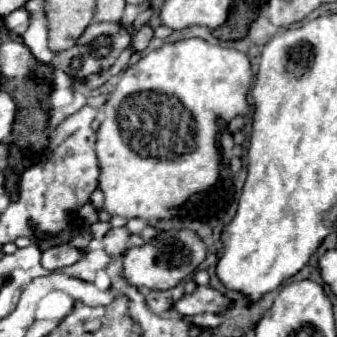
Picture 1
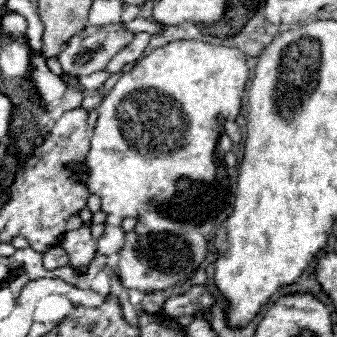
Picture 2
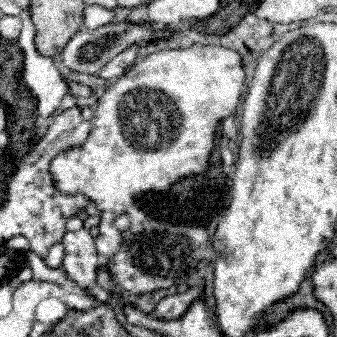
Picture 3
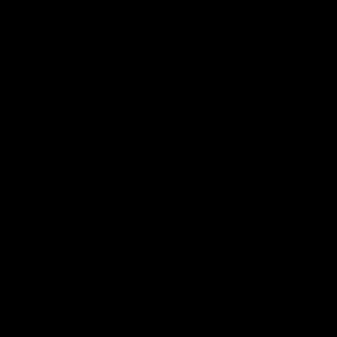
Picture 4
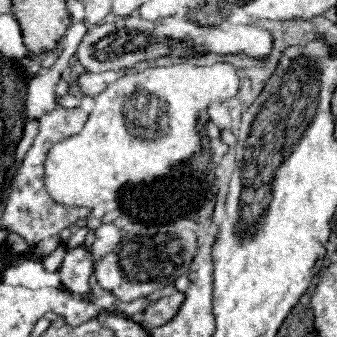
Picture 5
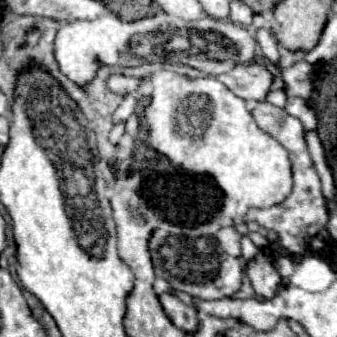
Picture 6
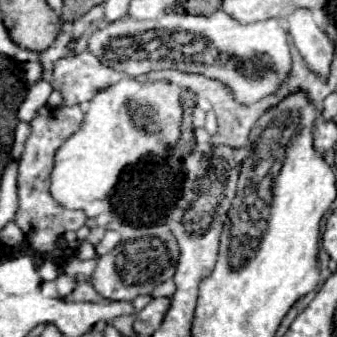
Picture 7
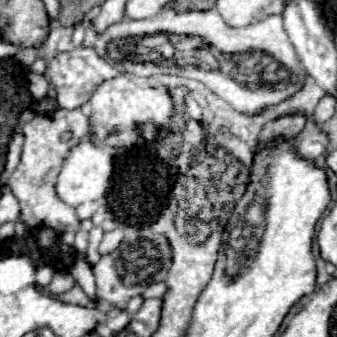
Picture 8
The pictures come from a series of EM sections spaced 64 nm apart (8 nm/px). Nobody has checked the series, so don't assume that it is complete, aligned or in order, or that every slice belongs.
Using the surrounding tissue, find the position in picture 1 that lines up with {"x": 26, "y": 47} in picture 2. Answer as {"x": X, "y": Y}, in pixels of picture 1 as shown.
{"x": 26, "y": 47}

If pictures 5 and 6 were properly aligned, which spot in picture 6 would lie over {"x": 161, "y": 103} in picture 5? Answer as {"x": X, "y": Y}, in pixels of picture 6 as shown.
{"x": 175, "y": 103}

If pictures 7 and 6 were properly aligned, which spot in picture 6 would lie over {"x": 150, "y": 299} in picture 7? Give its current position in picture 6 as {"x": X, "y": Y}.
{"x": 186, "y": 299}

